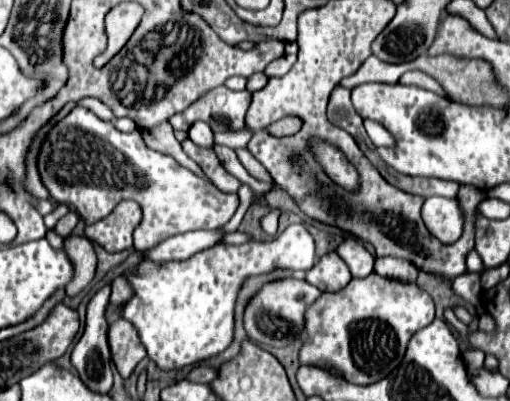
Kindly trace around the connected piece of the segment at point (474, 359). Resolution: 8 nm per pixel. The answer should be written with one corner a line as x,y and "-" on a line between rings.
469,349
469,353
465,353
465,357
463,357
465,365
471,367
471,369
483,367
483,359
485,359
485,353
483,351
473,351
473,349

